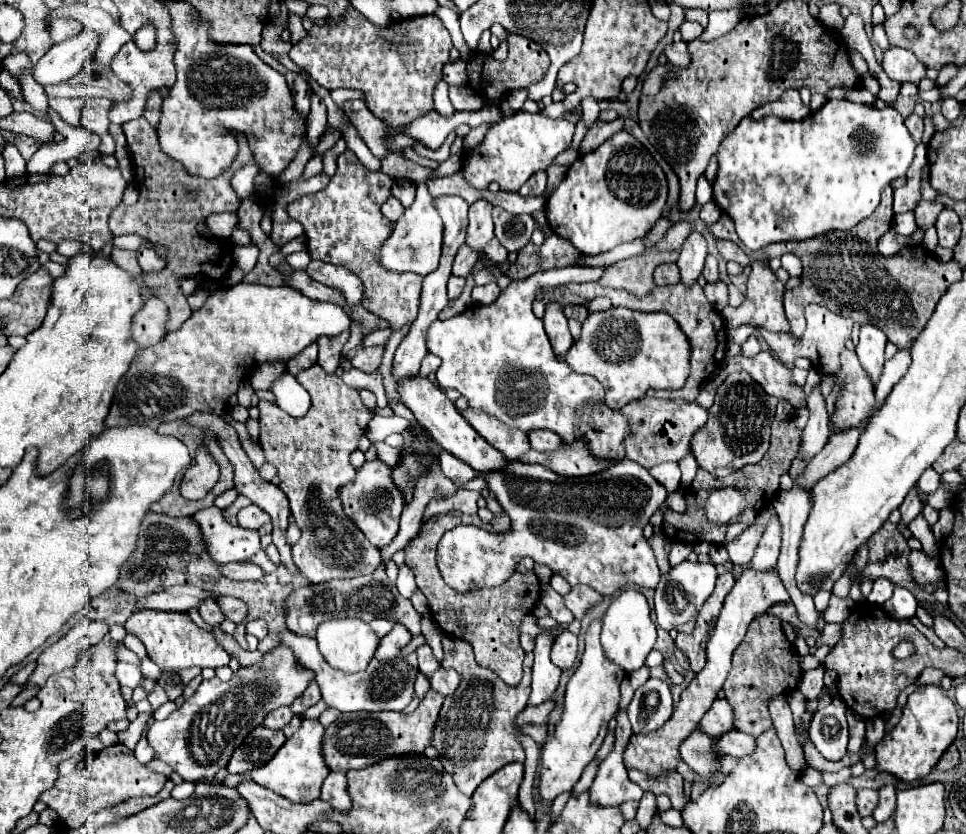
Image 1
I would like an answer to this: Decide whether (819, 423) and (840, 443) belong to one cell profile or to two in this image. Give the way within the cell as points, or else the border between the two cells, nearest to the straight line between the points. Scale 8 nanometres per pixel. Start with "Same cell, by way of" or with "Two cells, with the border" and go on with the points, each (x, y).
Two cells, with the border (794, 480), (802, 472), (805, 472), (810, 460), (813, 460), (813, 457), (817, 456), (825, 448), (832, 432)

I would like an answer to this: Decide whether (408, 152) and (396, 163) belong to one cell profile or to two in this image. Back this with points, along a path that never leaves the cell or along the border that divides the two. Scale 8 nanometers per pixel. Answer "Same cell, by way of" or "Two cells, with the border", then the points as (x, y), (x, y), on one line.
Two cells, with the border (400, 150), (403, 156), (407, 158), (407, 160), (411, 160), (411, 162), (415, 162), (415, 164), (419, 164), (419, 166), (427, 168), (429, 172)

